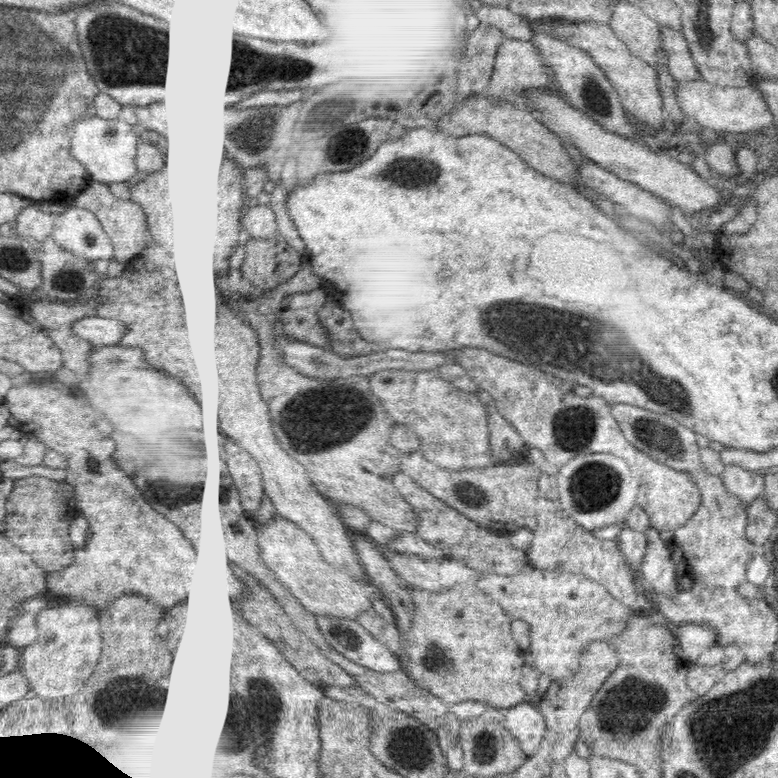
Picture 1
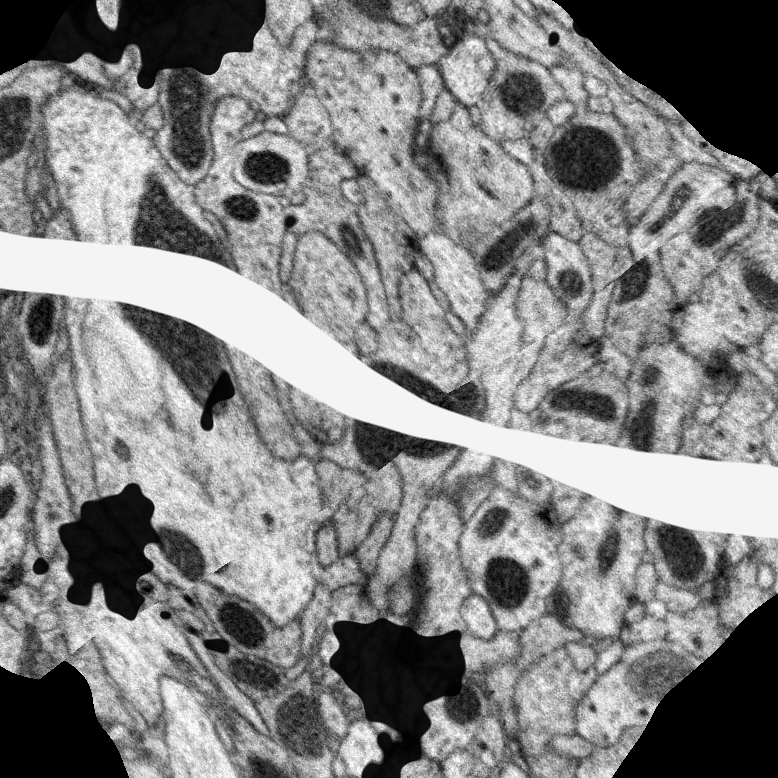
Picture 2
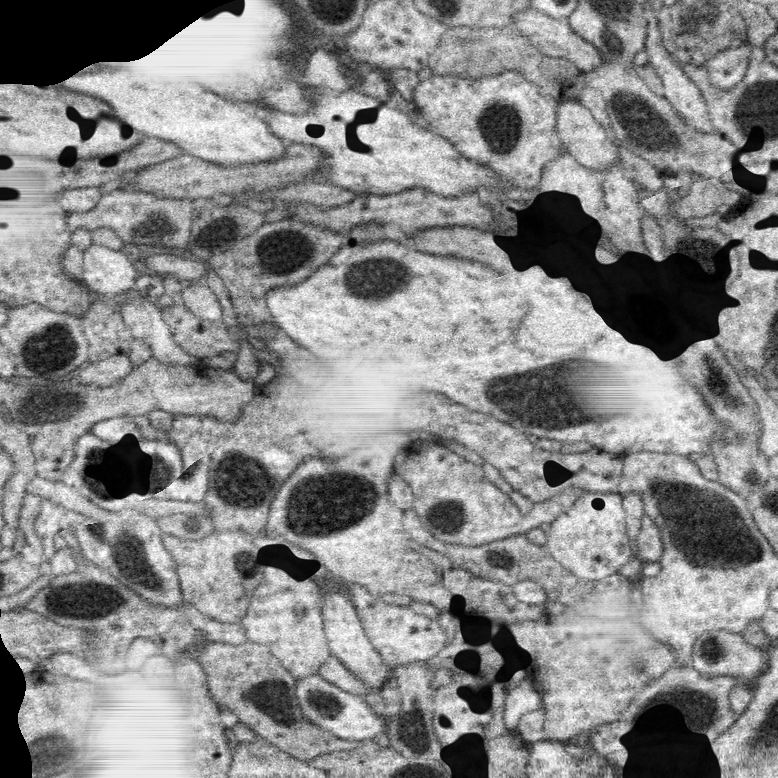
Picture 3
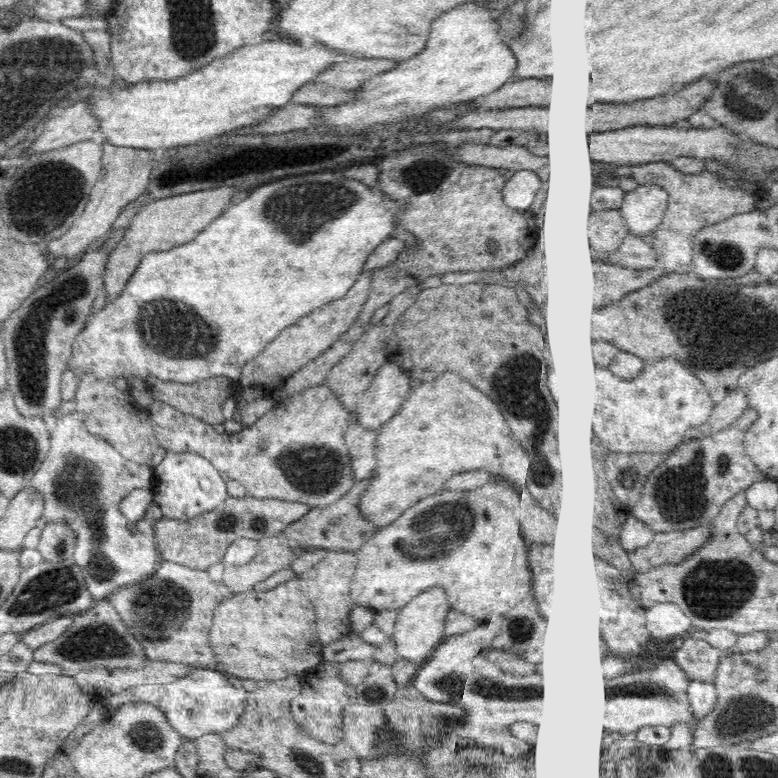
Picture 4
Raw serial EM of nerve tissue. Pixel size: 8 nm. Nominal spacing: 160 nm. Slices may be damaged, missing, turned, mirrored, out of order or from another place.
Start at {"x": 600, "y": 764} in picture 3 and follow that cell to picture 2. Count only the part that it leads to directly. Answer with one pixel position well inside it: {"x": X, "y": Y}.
{"x": 464, "y": 69}

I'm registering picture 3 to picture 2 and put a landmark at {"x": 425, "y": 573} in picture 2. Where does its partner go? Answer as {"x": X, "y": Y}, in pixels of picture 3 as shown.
{"x": 178, "y": 416}

